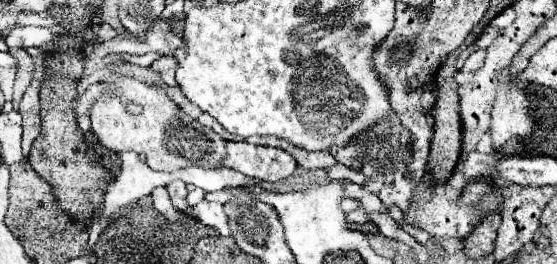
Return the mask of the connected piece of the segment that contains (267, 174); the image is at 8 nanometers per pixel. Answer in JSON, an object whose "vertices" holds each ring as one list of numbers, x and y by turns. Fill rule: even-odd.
{"vertices":[[226,143,224,167,236,169,248,177,262,181,282,181,296,169,296,161,290,153,274,147,260,147,250,143]]}

